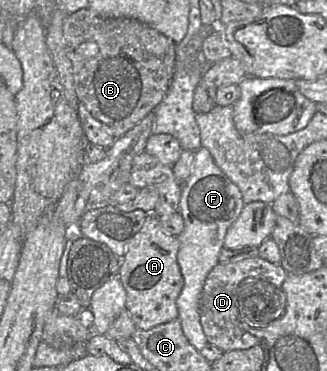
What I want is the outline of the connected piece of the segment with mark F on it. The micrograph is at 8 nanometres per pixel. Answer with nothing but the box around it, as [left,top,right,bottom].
[177,146,246,351]

